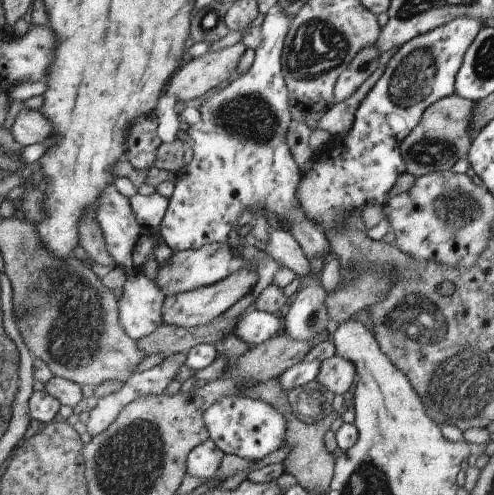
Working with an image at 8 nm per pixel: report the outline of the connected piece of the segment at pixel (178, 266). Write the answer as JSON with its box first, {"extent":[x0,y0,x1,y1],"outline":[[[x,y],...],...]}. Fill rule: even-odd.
{"extent":[151,244,243,296],"outline":[[[227,244],[203,246],[188,251],[173,251],[173,254],[165,260],[165,264],[158,266],[155,278],[151,282],[159,290],[163,290],[165,296],[173,295],[219,282],[227,278],[231,272],[239,270],[241,266],[243,266],[243,259],[231,256],[230,246]]]}

